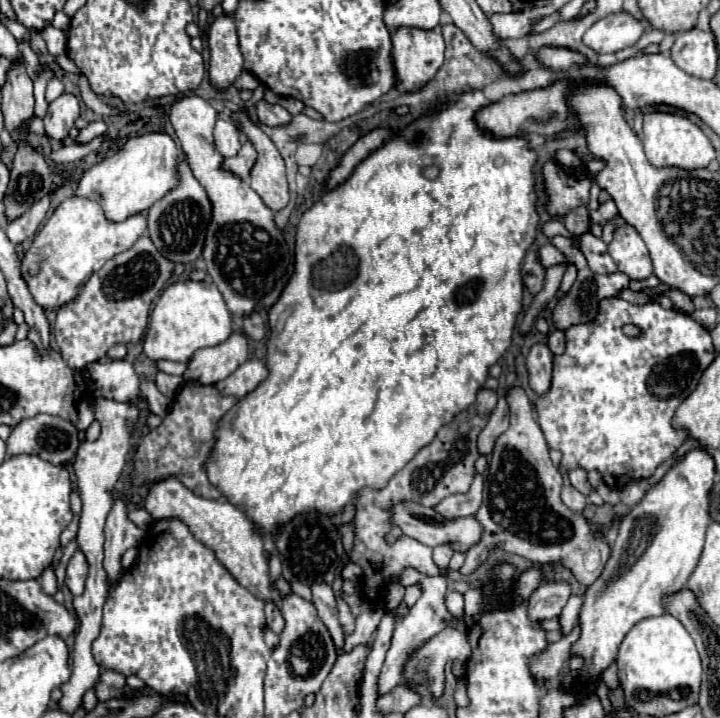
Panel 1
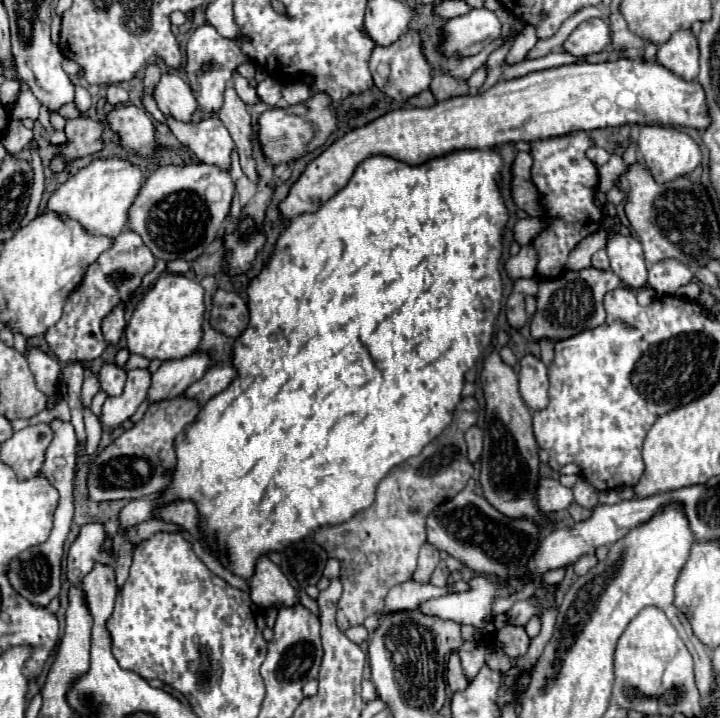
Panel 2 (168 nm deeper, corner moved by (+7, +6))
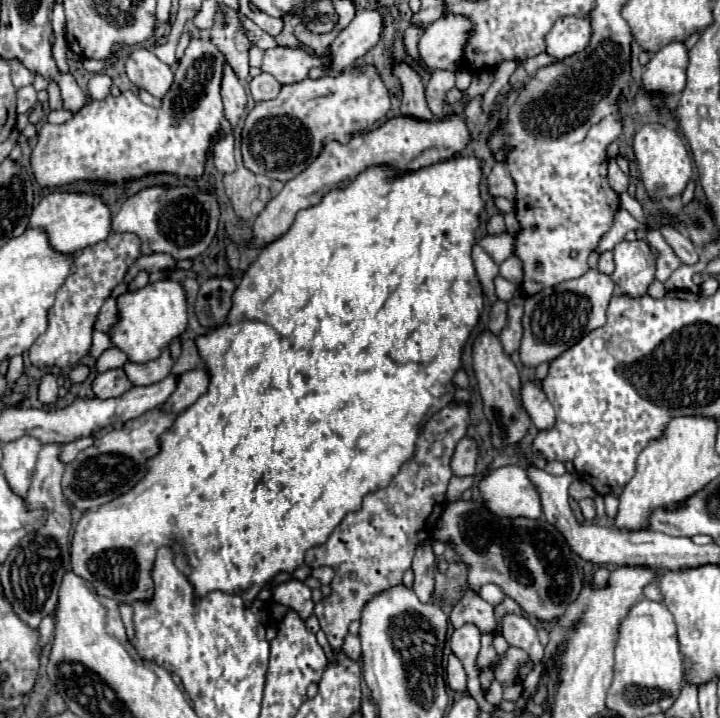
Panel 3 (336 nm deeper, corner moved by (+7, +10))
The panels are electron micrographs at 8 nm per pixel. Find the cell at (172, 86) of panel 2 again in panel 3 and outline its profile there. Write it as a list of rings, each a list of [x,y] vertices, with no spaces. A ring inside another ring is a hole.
[[[142,47],[134,49],[126,57],[124,67],[134,85],[146,89],[158,99],[162,99],[164,93],[168,93],[174,81],[172,69],[166,63],[162,63],[150,49],[142,49]]]

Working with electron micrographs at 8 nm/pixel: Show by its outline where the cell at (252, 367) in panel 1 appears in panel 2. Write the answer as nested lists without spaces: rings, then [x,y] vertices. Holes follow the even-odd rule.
[[[234,365],[212,367],[212,369],[208,369],[208,373],[206,373],[200,381],[192,383],[192,385],[186,389],[184,395],[186,395],[186,397],[192,397],[192,399],[196,399],[196,401],[200,401],[200,403],[204,405],[204,403],[210,401],[214,395],[222,393],[222,391],[236,379],[236,375],[238,375],[238,371],[234,369]]]

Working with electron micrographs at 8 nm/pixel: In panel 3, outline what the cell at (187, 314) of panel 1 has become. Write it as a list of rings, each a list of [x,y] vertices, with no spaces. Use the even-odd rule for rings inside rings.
[[[164,279],[148,283],[142,289],[126,291],[118,297],[118,321],[110,327],[108,337],[112,345],[126,353],[132,363],[148,363],[160,355],[160,349],[166,349],[174,337],[180,337],[186,331],[188,313],[186,313],[186,295],[178,281]]]

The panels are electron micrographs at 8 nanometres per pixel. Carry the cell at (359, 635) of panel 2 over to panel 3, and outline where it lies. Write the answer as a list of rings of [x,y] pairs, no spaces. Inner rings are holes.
[[[346,635],[344,645],[342,645],[342,653],[346,657],[350,657],[352,661],[360,661],[360,639],[358,639],[358,635]]]

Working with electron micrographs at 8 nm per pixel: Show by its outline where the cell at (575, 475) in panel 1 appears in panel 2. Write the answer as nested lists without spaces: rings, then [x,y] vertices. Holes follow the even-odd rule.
[[[578,479],[576,485],[574,485],[574,499],[576,503],[580,503],[582,507],[588,507],[588,509],[594,509],[594,505],[598,503],[598,491],[586,481],[586,479]]]

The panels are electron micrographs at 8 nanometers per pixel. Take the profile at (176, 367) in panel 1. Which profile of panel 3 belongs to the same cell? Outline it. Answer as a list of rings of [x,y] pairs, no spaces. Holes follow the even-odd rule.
[[[110,347],[110,349],[106,349],[106,351],[98,357],[98,361],[96,361],[96,373],[104,373],[104,371],[108,371],[108,369],[122,367],[126,361],[128,361],[128,359],[126,359],[126,355],[124,355],[120,349]]]

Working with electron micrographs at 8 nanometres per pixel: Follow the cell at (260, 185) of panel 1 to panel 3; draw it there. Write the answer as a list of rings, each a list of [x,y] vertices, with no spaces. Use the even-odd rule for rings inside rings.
[[[228,63],[224,65],[224,75],[222,75],[222,101],[224,101],[226,119],[232,125],[236,125],[246,107],[246,91],[242,81],[236,77],[236,73]]]

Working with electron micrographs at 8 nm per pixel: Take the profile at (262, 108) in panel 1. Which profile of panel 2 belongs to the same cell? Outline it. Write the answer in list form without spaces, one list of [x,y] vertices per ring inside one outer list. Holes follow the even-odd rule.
[[[234,73],[234,89],[236,89],[238,97],[240,97],[246,105],[256,105],[256,103],[260,101],[258,95],[256,95],[256,87],[252,87],[252,85],[248,83],[248,79],[240,77],[238,73]]]

